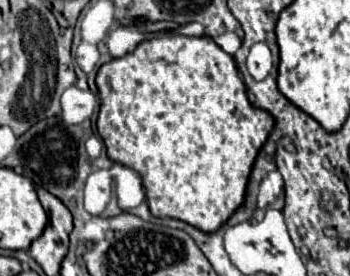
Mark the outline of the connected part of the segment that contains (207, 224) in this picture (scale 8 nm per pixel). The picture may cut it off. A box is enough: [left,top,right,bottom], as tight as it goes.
[96,34,274,230]

